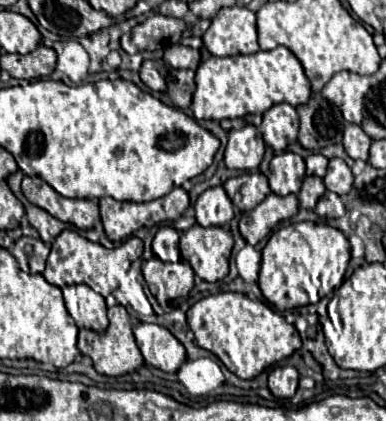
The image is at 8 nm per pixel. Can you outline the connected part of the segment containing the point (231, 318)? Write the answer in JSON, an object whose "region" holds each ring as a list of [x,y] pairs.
{"region":[[[217,293],[217,295],[203,297],[201,301],[197,301],[187,311],[187,323],[189,323],[189,329],[195,335],[195,343],[201,349],[211,351],[231,373],[235,373],[241,379],[257,377],[263,369],[279,363],[281,359],[287,359],[293,351],[297,351],[301,347],[299,333],[293,325],[289,325],[281,315],[271,311],[269,305],[265,305],[263,301],[249,299],[243,293]]]}

